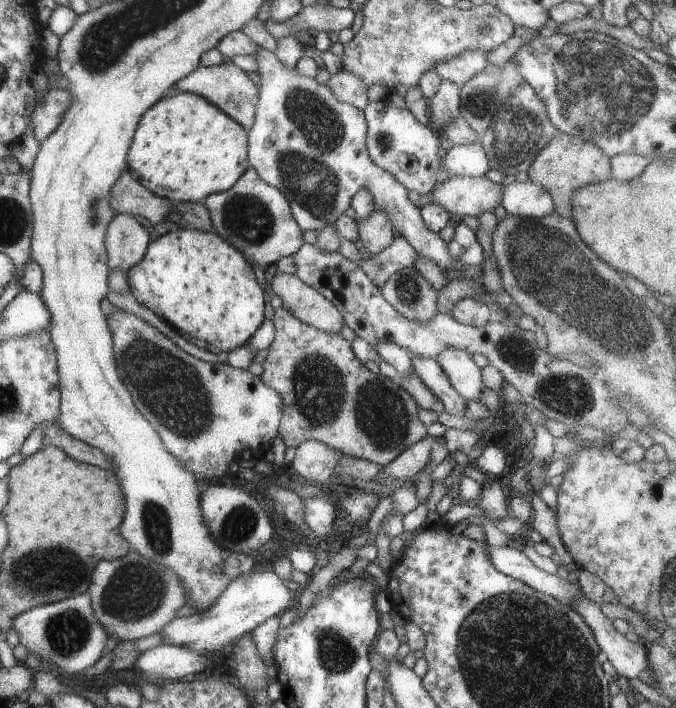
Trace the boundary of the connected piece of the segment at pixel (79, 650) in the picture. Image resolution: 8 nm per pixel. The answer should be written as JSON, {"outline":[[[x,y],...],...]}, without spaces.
{"outline":[[[87,592],[62,599],[54,604],[31,608],[12,620],[10,629],[14,629],[19,634],[19,644],[28,651],[50,660],[60,671],[75,675],[98,662],[109,639],[108,632],[96,620],[92,601]]]}

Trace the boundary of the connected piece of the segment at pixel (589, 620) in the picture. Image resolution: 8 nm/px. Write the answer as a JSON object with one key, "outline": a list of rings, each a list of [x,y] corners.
{"outline":[[[584,592],[574,602],[573,610],[582,616],[589,630],[592,630],[602,658],[614,666],[618,676],[634,680],[640,676],[642,670],[649,669],[646,643],[632,642],[618,632],[611,624],[612,620],[602,613],[600,605]]]}

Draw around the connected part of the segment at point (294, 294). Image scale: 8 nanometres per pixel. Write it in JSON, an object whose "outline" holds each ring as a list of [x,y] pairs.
{"outline":[[[278,273],[272,280],[270,288],[274,295],[282,299],[282,308],[292,312],[292,316],[309,324],[314,328],[320,329],[325,333],[339,334],[345,324],[338,308],[327,298],[324,298],[315,288],[308,286],[298,276],[289,273]]]}

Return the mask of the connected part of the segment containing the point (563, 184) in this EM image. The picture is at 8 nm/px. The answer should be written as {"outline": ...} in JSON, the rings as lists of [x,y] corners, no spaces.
{"outline":[[[561,131],[548,142],[538,153],[527,170],[530,181],[544,186],[550,192],[555,212],[560,216],[572,219],[572,192],[592,183],[602,182],[611,178],[611,157],[604,154],[596,144],[590,140],[583,140],[580,136],[568,136]]]}

